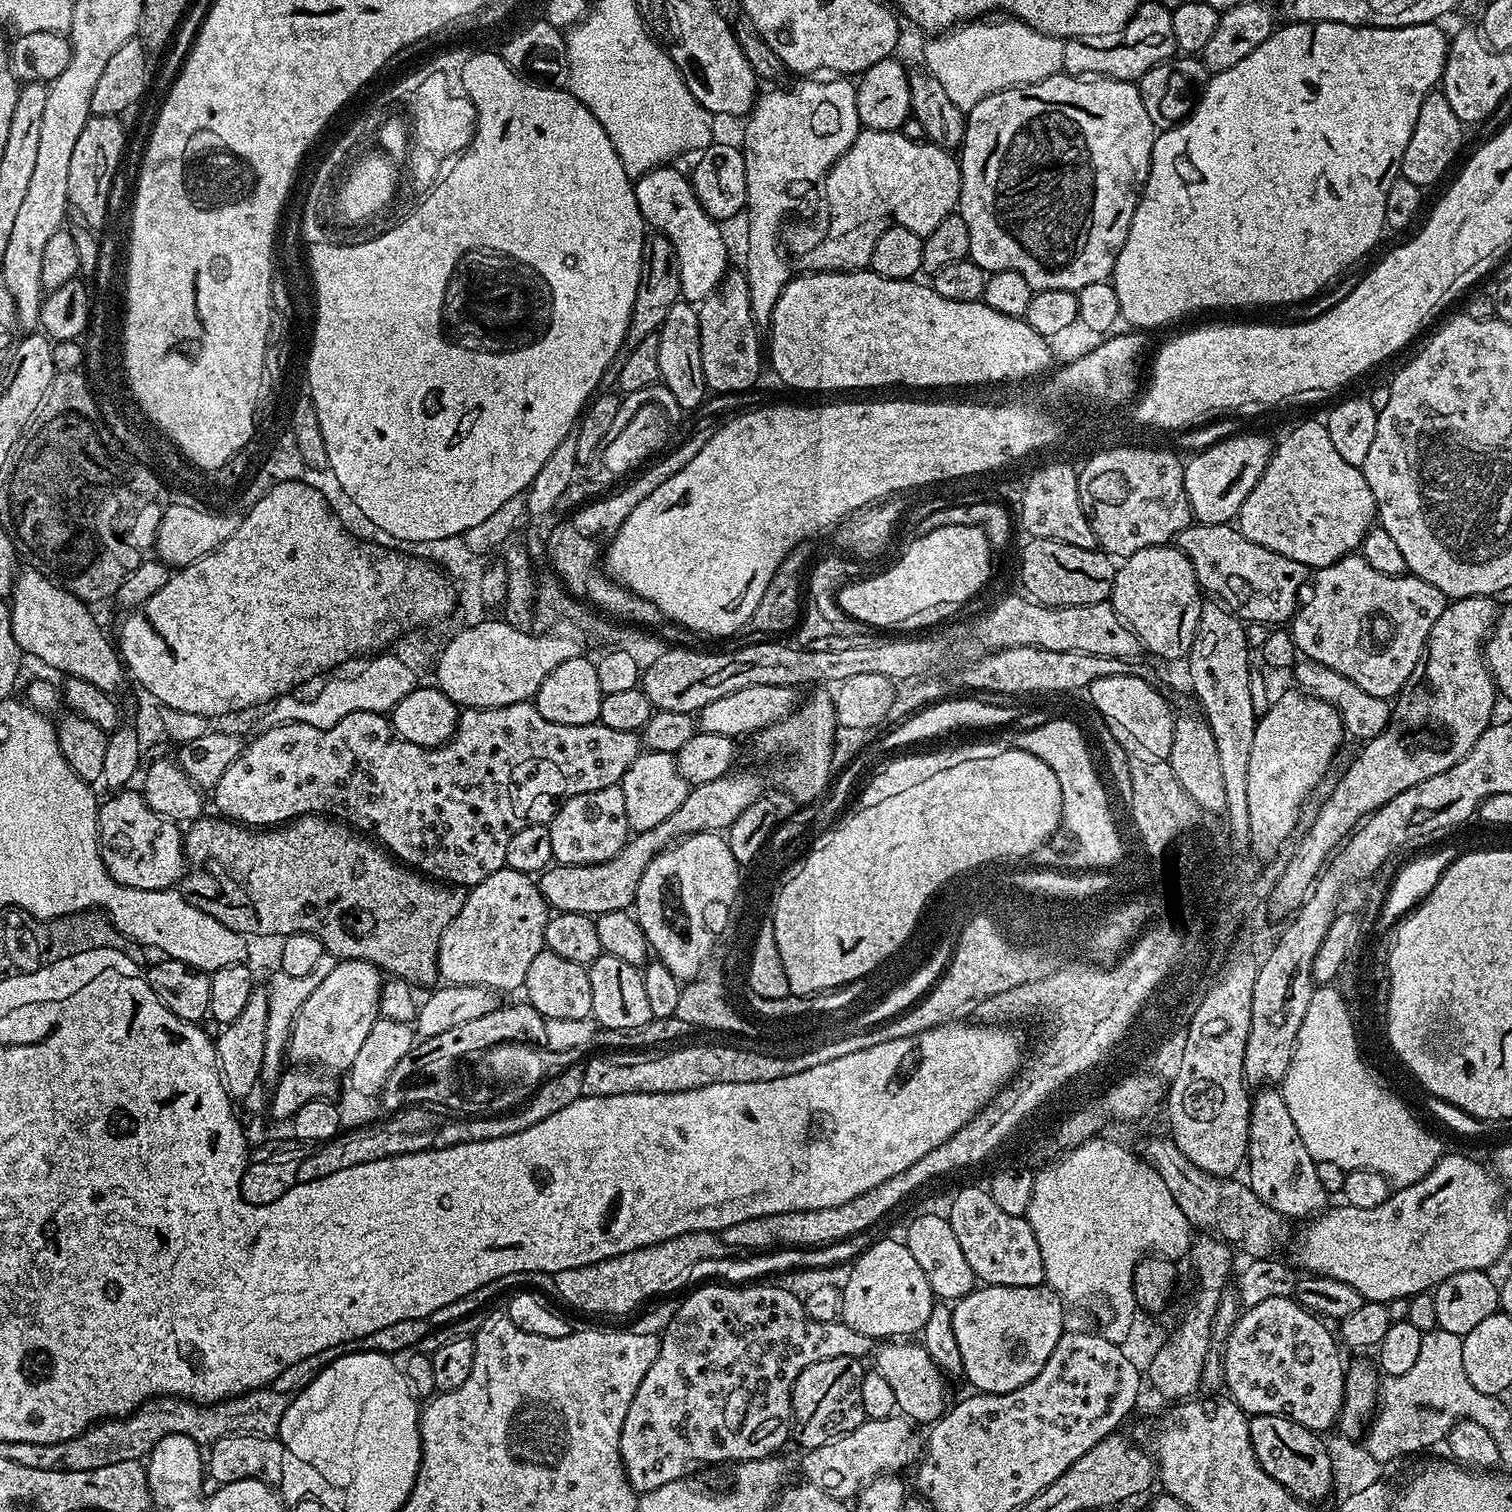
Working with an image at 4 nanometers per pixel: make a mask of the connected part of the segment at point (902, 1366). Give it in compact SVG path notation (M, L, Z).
M884 1342L875 1349L874 1370L886 1378L887 1384L894 1393L894 1402L901 1417L915 1422L917 1425L931 1426L944 1415L949 1407L946 1377L940 1367L930 1358L920 1342Z

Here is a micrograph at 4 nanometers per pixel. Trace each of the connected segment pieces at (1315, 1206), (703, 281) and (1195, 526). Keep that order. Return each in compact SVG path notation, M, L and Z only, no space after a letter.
M1264 1086L1257 1092L1260 1093L1251 1097L1252 1109L1248 1112L1247 1184L1278 1215L1311 1218L1325 1211L1330 1204L1329 1192L1322 1182L1318 1182L1318 1161L1302 1143L1298 1126L1294 1126L1294 1118L1290 1118L1283 1091L1276 1086Z
M665 166L650 170L634 184L638 198L638 210L645 225L652 232L660 232L674 245L674 254L678 254L678 278L680 295L689 302L704 300L720 285L722 278L729 272L728 244L724 241L724 232L717 221L702 210L702 202L692 189L692 181L676 169Z
M1193 522L1180 531L1174 541L1175 547L1190 558L1194 566L1196 581L1201 589L1208 592L1213 601L1219 602L1229 612L1234 613L1242 622L1249 624L1267 624L1284 626L1296 615L1296 609L1302 600L1302 593L1310 580L1310 570L1302 562L1294 562L1294 558L1286 558L1274 550L1266 550L1266 546L1258 546L1258 542L1250 542L1240 533L1239 527L1227 524L1201 524Z

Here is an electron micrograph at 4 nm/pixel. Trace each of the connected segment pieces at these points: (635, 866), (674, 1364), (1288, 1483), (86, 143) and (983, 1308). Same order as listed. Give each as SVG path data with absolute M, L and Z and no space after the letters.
M733 771L722 778L714 778L714 782L702 782L689 787L686 802L670 814L658 826L650 826L650 830L637 832L622 850L601 864L558 864L539 873L540 893L544 896L549 909L570 914L586 914L593 918L602 914L610 914L614 910L628 910L635 905L638 894L638 882L642 882L642 874L646 874L646 866L654 862L660 852L665 852L671 845L686 836L699 832L723 833L755 800L765 795L764 784L756 772Z
M704 1282L689 1294L683 1301L682 1299L677 1303L677 1313L674 1314L667 1321L668 1324L662 1331L660 1336L660 1349L658 1350L658 1358L654 1358L654 1366L650 1366L650 1370L646 1370L646 1378L642 1378L642 1386L638 1386L638 1394L634 1394L634 1402L630 1402L630 1410L626 1410L626 1422L622 1422L622 1438L620 1439L620 1457L624 1463L624 1472L628 1475L630 1486L638 1494L649 1492L650 1490L658 1490L658 1486L666 1486L666 1482L674 1482L675 1480L683 1480L691 1477L691 1472L695 1468L700 1468L703 1464L728 1464L733 1462L743 1462L745 1460L766 1460L777 1455L776 1452L783 1446L787 1440L790 1440L790 1433L792 1432L792 1387L798 1378L798 1374L802 1374L802 1370L806 1370L806 1366L814 1366L814 1362L826 1362L826 1358L865 1358L864 1356L871 1357L874 1352L873 1337L866 1334L858 1334L858 1330L850 1330L850 1326L846 1326L840 1320L834 1322L818 1322L814 1318L810 1318L804 1309L804 1301L798 1295L795 1296L788 1288L779 1288L776 1284L766 1284L770 1282L749 1282L743 1286L733 1286L731 1283L725 1282Z
M1274 1414L1251 1417L1248 1425L1254 1454L1262 1470L1266 1470L1274 1482L1281 1484L1290 1495L1298 1497L1305 1504L1316 1504L1333 1495L1330 1454L1327 1453L1325 1441L1317 1433L1290 1418Z
M89 116L86 126L82 126L82 134L78 134L78 142L70 158L68 203L71 211L77 212L84 219L81 221L93 230L103 229L108 220L110 182L114 182L114 174L126 151L124 128L120 122L114 116Z
M984 1284L973 1288L970 1294L966 1294L961 1300L955 1301L951 1305L952 1321L954 1322L954 1339L958 1342L958 1354L962 1354L962 1366L964 1367L963 1379L968 1379L973 1384L977 1393L989 1392L990 1394L1006 1394L1018 1390L1018 1386L1022 1386L1026 1382L1033 1380L1042 1370L1042 1366L1046 1366L1046 1358L1050 1358L1050 1354L1054 1350L1054 1346L1058 1342L1058 1338L1065 1331L1065 1315L1066 1305L1051 1288L1041 1286L998 1286L997 1284Z

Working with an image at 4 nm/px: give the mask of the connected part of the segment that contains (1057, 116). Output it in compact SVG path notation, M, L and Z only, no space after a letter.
M1057 74L1037 84L1021 84L1018 88L991 92L986 98L982 98L982 102L967 109L964 143L958 149L960 162L958 215L966 222L966 230L970 230L968 256L985 274L1006 270L1022 274L1022 278L1026 278L1033 292L1066 290L1078 293L1082 286L1090 286L1090 282L1108 280L1116 265L1116 256L1126 242L1126 234L1130 230L1130 222L1134 218L1134 210L1143 193L1144 183L1148 181L1148 171L1152 165L1152 147L1157 135L1158 130L1150 122L1150 114L1146 114L1146 106L1142 106L1139 87L1130 80L1111 80L1108 76L1085 78Z

